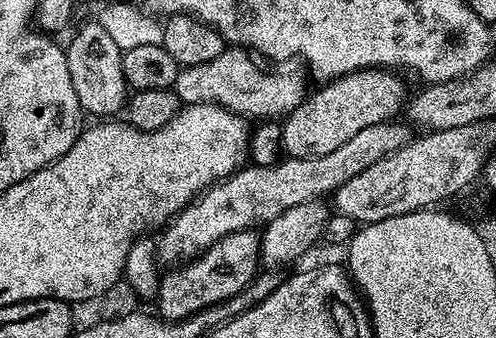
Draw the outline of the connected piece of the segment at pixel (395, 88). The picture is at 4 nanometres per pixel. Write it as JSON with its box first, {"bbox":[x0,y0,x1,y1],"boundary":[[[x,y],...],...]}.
{"bbox":[281,68,408,158],"boundary":[[[361,68],[359,72],[323,83],[315,92],[313,89],[302,104],[281,121],[283,153],[290,158],[332,154],[332,150],[344,146],[344,142],[360,134],[360,130],[393,121],[408,99],[401,78],[385,68]]]}

